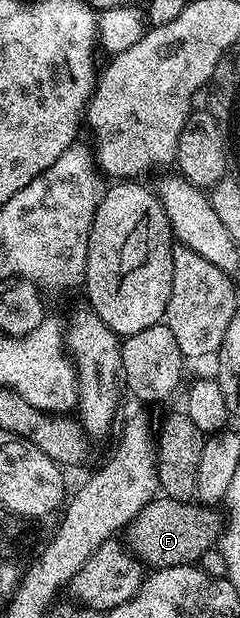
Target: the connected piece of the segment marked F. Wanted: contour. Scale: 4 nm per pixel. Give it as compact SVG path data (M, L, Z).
M164 495L156 496L125 528L124 544L140 563L154 570L194 564L201 553L218 542L222 532L222 518L213 511L216 510L199 503L183 503Z

